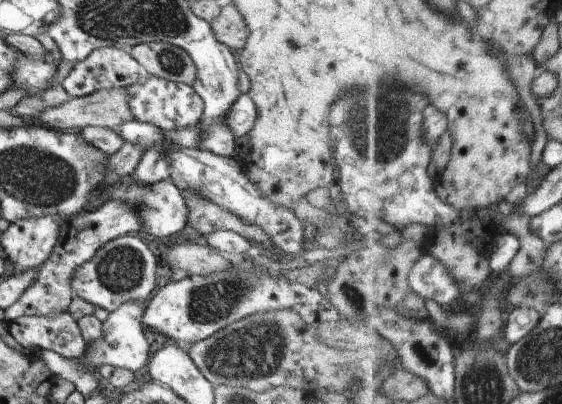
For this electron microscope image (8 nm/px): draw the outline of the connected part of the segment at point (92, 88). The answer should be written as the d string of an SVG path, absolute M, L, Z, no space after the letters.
M115 47L98 48L85 60L77 62L68 75L63 79L61 86L71 98L83 98L98 90L111 90L132 86L140 76L140 64L124 51Z

